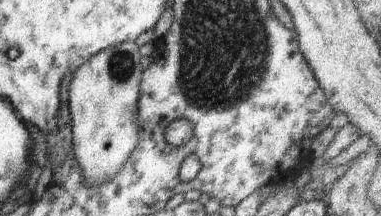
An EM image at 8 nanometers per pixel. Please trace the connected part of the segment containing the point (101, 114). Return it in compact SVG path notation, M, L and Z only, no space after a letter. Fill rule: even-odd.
M123 42L93 54L72 73L68 95L72 151L88 184L96 186L115 177L139 143L136 113L144 72L141 57L135 42Z

